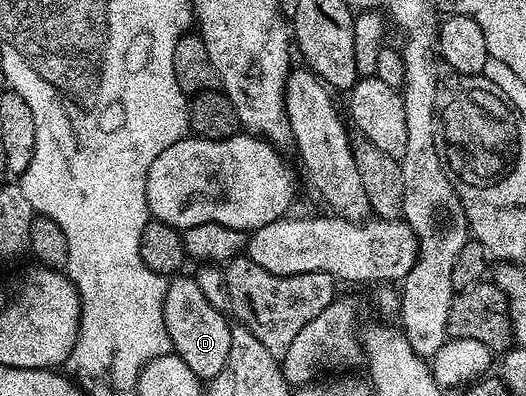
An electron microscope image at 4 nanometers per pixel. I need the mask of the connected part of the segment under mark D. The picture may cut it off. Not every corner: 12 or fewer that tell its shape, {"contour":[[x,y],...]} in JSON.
{"contour":[[192,276],[167,281],[164,327],[199,380],[228,360],[231,323]]}

